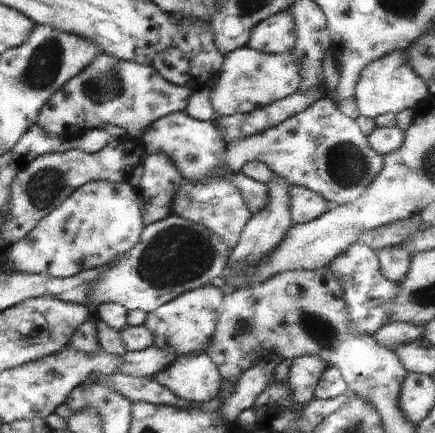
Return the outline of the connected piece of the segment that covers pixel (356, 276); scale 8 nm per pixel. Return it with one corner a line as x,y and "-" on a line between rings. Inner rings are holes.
360,241
353,243
344,254
335,257
327,271
343,284
344,301
352,320
352,331
357,336
371,336
389,321
389,311
398,291
398,284
382,275
375,250

